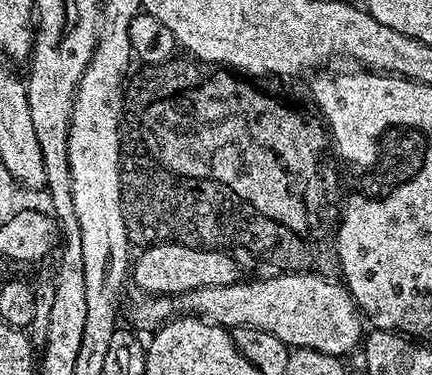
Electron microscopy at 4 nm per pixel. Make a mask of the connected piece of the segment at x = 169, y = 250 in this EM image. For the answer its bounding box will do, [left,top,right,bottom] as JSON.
[132,242,239,297]

